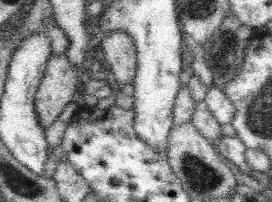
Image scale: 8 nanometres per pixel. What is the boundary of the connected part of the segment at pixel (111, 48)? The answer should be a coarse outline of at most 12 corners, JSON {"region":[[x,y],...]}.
{"region":[[113,31],[100,42],[111,83],[133,84],[136,46],[125,31]]}

